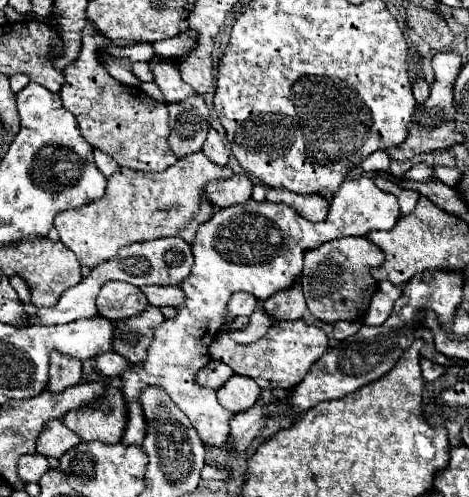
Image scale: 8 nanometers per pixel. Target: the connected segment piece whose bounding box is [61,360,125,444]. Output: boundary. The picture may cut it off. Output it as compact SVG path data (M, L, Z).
M87 360L83 362L83 380L85 382L99 382L99 384L105 384L105 394L99 396L93 404L87 404L83 408L77 408L77 410L71 410L67 412L61 422L73 430L81 440L89 442L89 440L101 440L101 442L111 442L111 444L117 444L121 440L121 430L125 430L125 400L121 398L121 390L111 382L111 378L105 378L97 372L95 368L95 362Z

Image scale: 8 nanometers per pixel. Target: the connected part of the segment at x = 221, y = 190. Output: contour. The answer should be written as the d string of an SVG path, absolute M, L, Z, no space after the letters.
M233 174L227 180L209 182L205 186L205 196L215 208L227 208L231 204L243 204L251 198L251 180L245 174Z

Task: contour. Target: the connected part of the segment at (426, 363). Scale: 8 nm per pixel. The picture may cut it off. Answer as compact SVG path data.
M427 358L421 360L421 370L423 370L425 382L433 382L433 380L437 380L439 376L445 374L445 366L439 366L439 364L435 364L435 362L427 360Z

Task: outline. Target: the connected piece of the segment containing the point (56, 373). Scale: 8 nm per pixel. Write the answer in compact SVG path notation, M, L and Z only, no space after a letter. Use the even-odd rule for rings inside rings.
M55 350L49 354L49 358L49 392L61 392L81 382L81 362L77 358L59 354Z

